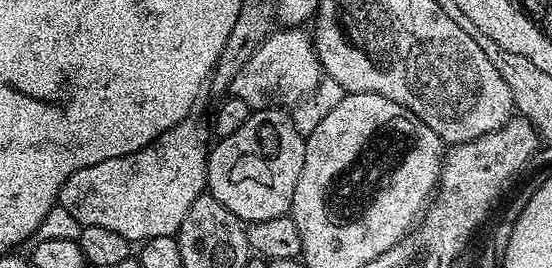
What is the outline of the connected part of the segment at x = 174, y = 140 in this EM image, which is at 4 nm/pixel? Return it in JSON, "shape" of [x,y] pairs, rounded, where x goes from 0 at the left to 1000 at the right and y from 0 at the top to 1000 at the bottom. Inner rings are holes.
{"shape":[[[341,440],[313,470],[299,500],[286,507],[270,545],[248,560],[241,575],[226,575],[219,590],[190,590],[190,604],[176,604],[176,619],[154,619],[139,634],[111,694],[105,772],[116,776],[150,851],[183,843],[190,858],[205,858],[219,888],[239,903],[257,903],[270,888],[317,881],[342,769],[370,728],[375,698],[375,590],[379,578],[379,478],[355,440]]]}

